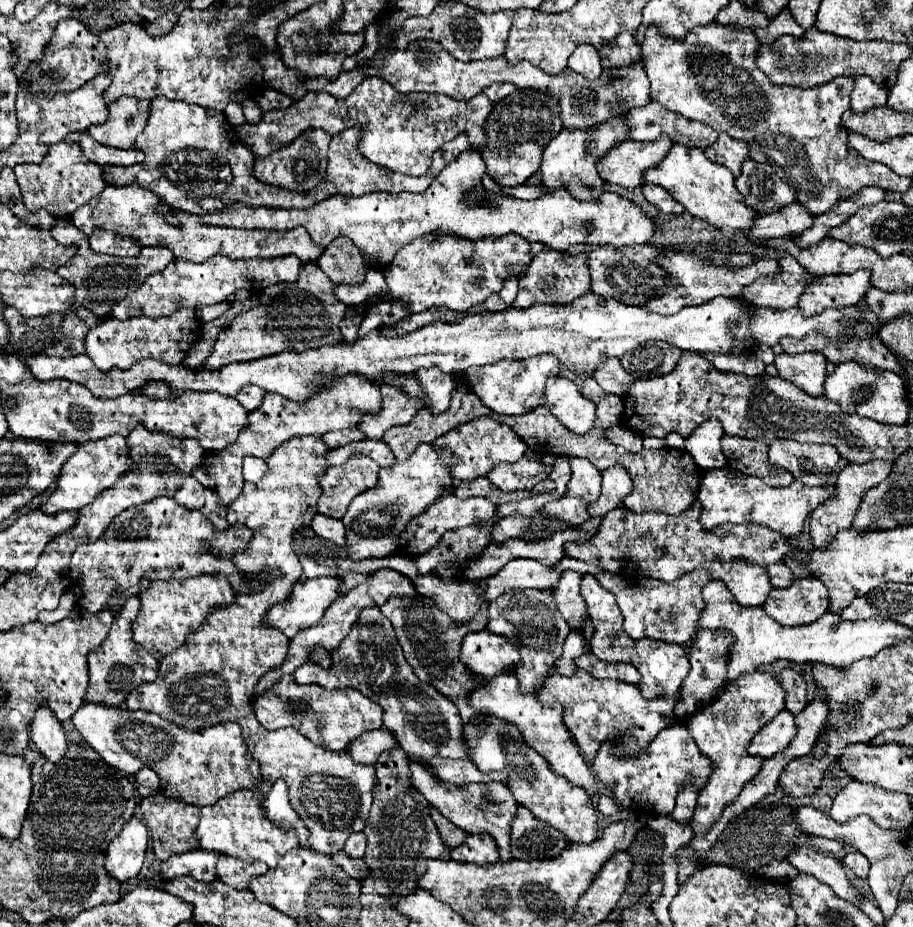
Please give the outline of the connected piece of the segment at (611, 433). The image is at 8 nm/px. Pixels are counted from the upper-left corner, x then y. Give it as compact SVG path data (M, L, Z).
M623 424L606 429L606 439L614 445L628 449L628 453L642 451L642 437L636 437L636 433L630 433L630 429Z

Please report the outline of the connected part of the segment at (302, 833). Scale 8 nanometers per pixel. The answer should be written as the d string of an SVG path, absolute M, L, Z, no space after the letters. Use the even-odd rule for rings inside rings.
M276 781L272 785L272 791L268 793L268 797L262 799L262 805L264 805L270 821L282 825L282 829L294 829L300 837L300 847L308 847L308 843L306 843L308 829L304 829L304 823L300 821L300 817L296 817L296 811L290 807L284 781Z

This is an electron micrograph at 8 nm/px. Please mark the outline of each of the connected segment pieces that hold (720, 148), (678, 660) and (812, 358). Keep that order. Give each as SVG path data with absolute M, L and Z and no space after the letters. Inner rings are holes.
M720 133L716 143L710 145L704 153L710 157L710 161L728 167L734 173L734 177L738 177L742 169L742 161L748 159L748 143L736 141L728 137L728 133Z
M584 575L580 589L582 589L582 597L588 603L590 617L594 621L594 635L592 635L592 641L590 641L592 653L600 661L608 661L608 655L612 655L612 663L622 661L622 663L634 665L642 675L638 687L644 693L644 697L676 695L680 691L684 677L688 675L688 669L690 669L686 651L680 645L672 645L672 643L662 643L662 641L652 641L652 639L640 639L640 641L630 639L624 633L622 613L620 613L620 607L616 605L616 601L614 601L612 593L608 593L604 587L600 587L600 583L596 583L596 579L592 575Z
M780 353L774 359L778 375L782 379L790 379L794 385L804 389L812 397L824 395L824 379L828 375L826 363L828 359L822 353Z

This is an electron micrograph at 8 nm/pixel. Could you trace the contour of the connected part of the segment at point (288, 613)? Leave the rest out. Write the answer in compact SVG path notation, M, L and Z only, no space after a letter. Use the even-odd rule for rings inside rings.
M316 577L316 579L300 579L300 581L296 581L294 587L292 587L290 597L280 601L280 603L276 603L272 609L268 609L268 613L264 615L264 625L280 629L286 637L292 639L300 629L306 629L306 627L314 625L324 615L328 605L332 601L336 601L336 597L340 597L338 595L340 583L342 581L338 577Z

